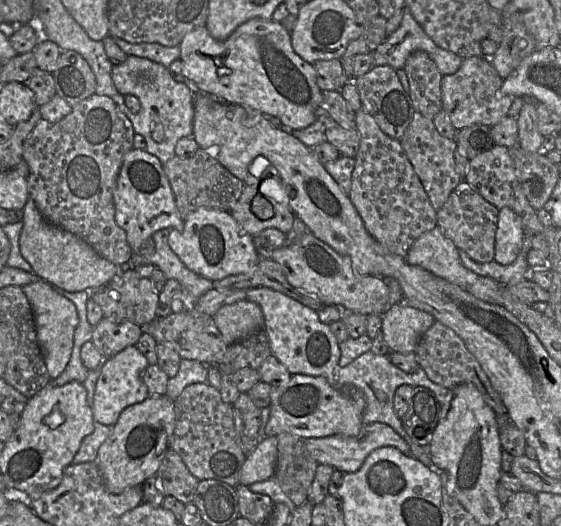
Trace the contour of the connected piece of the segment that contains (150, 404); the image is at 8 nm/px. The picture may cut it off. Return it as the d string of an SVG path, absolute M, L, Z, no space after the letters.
M149 395L143 402L125 408L97 454L96 463L106 489L112 494L120 494L155 476L166 452L171 450L174 427L174 401L167 395Z

